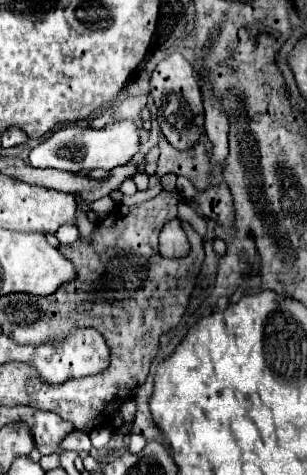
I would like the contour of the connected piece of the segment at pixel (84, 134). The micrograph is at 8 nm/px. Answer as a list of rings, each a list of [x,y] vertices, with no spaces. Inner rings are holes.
[[[121,121],[107,125],[103,129],[89,129],[79,125],[67,125],[59,131],[55,131],[53,137],[45,139],[37,147],[33,147],[29,155],[29,163],[33,167],[53,167],[59,171],[91,171],[91,169],[115,169],[119,165],[125,165],[135,153],[139,151],[139,135],[131,121]]]

